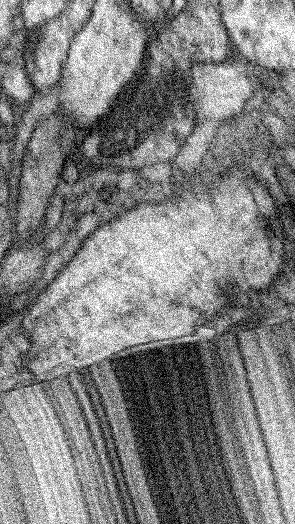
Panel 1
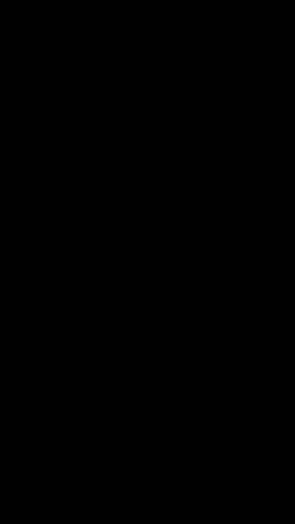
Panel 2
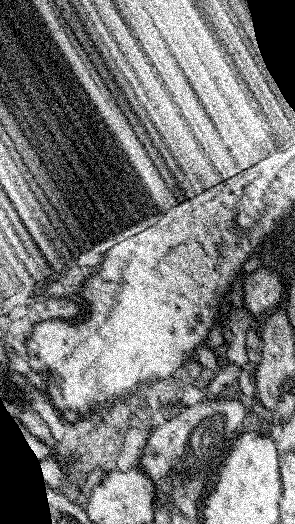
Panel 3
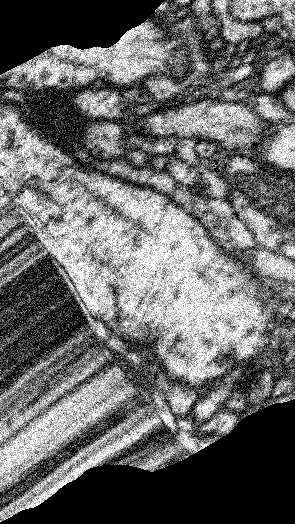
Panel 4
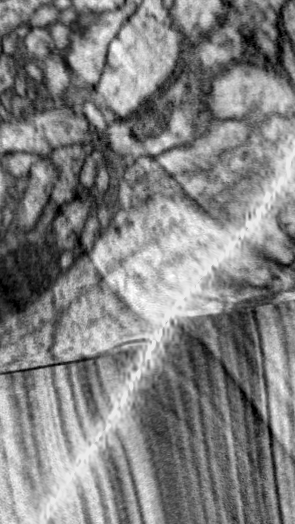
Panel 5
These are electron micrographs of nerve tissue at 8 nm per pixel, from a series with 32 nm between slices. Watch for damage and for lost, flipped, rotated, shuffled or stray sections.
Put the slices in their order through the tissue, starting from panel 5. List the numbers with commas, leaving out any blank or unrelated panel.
5, 3, 1, 4

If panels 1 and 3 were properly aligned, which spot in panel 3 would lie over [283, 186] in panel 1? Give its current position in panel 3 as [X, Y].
[40, 418]

